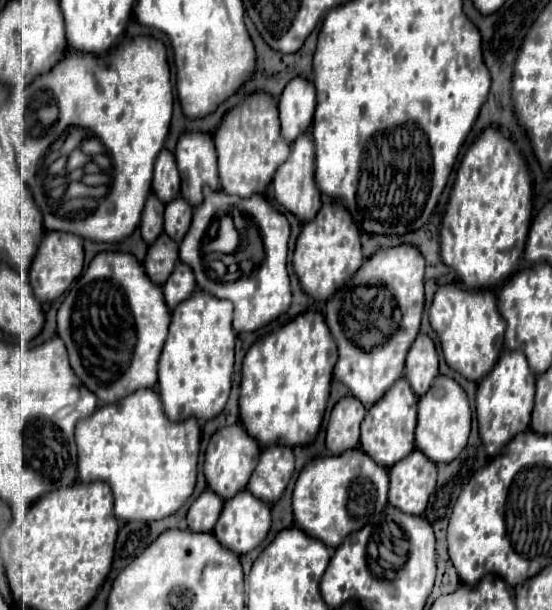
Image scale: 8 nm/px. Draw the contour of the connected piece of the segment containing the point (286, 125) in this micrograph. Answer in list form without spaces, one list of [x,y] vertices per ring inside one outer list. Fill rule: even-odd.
[[[297,75],[287,83],[283,95],[279,97],[279,119],[285,141],[291,143],[297,139],[297,135],[309,129],[315,105],[313,93],[313,83],[303,75]]]

